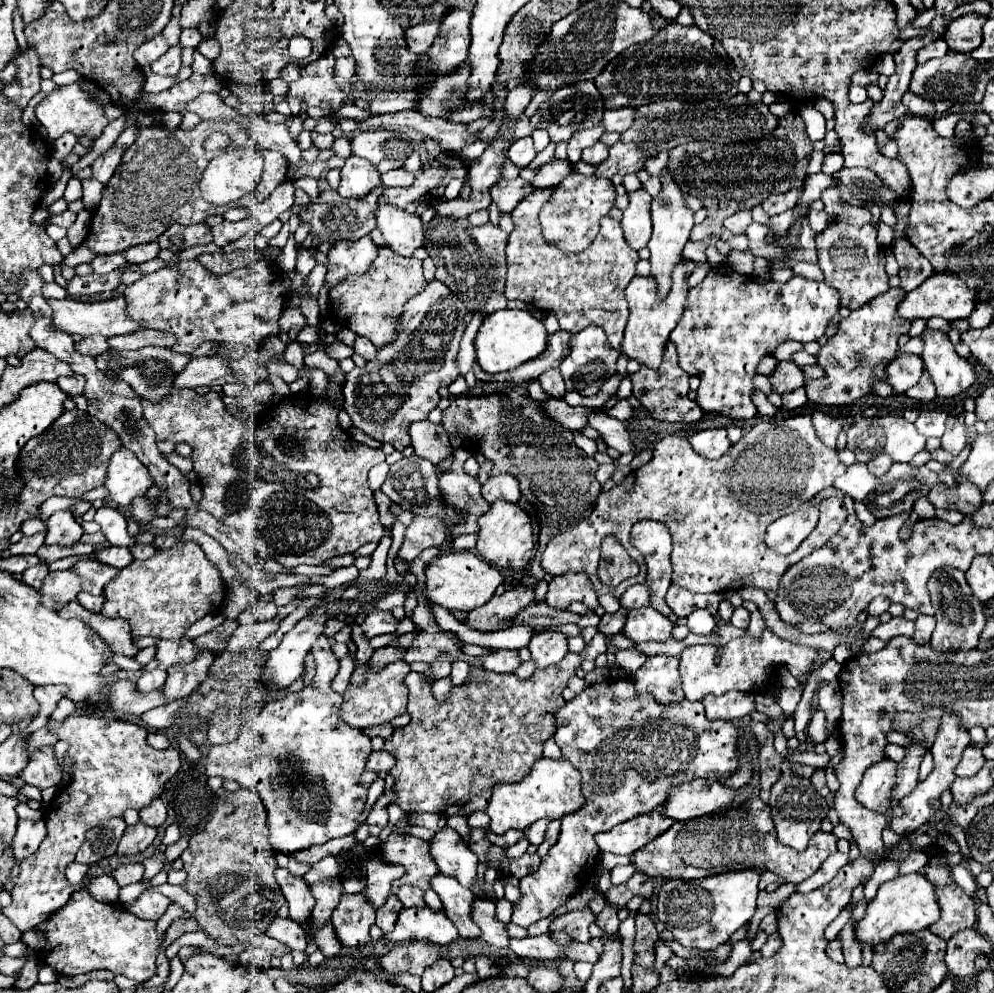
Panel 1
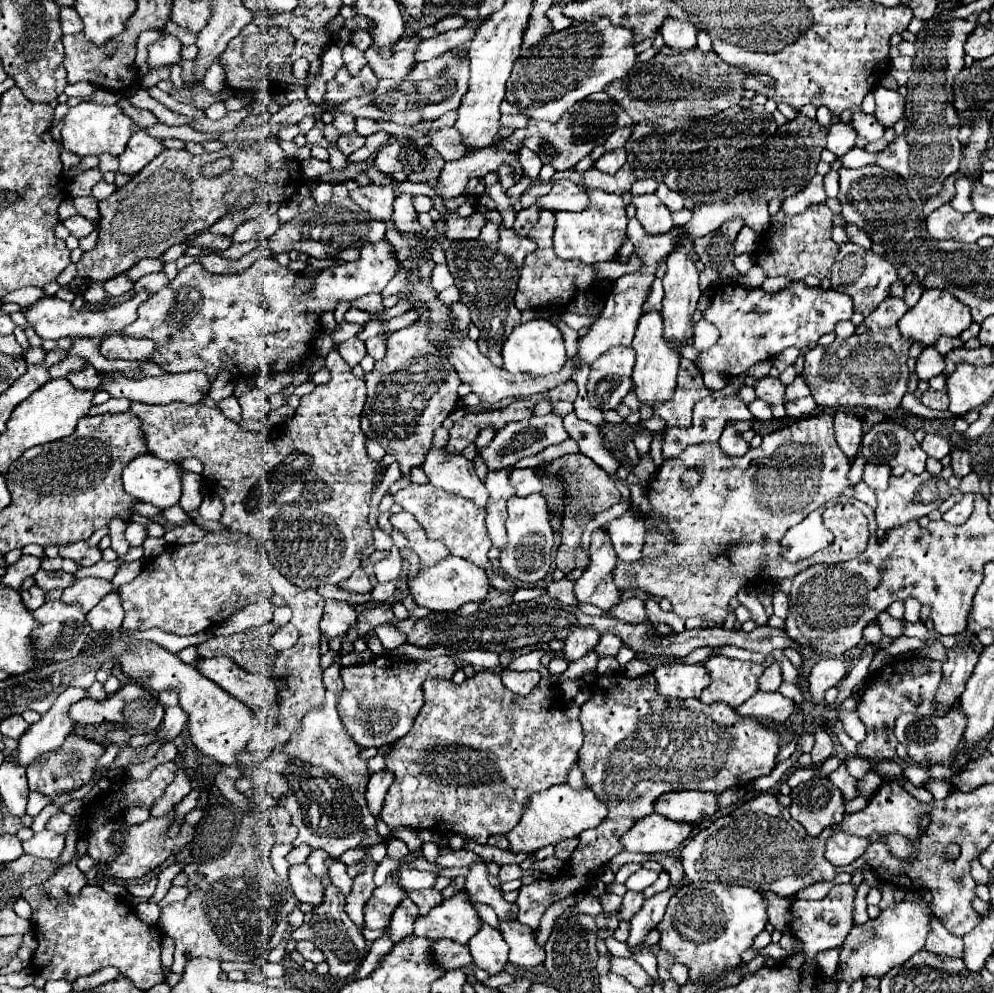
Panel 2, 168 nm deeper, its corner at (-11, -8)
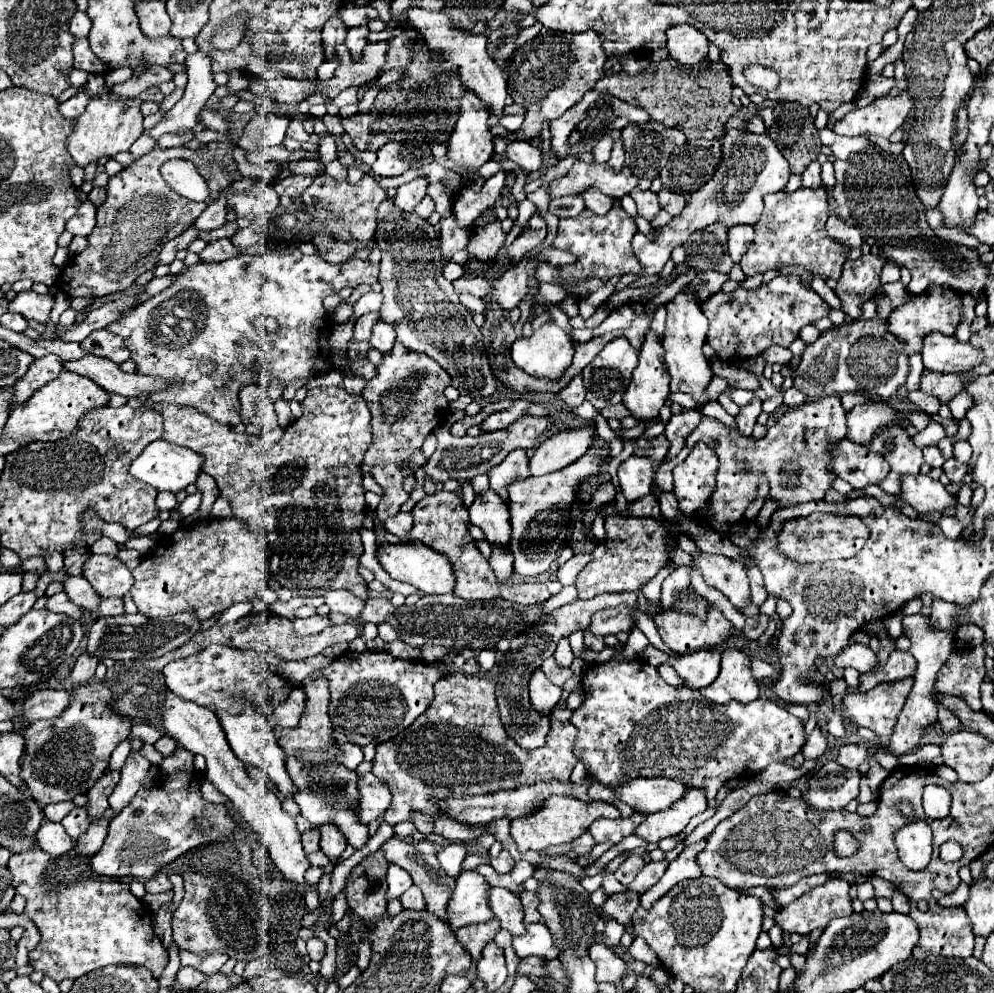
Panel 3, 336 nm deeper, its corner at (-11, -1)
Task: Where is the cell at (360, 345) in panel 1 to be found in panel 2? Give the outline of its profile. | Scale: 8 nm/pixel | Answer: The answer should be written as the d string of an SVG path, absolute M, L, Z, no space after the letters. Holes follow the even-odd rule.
M381 335L367 339L365 347L367 347L367 355L371 355L375 361L381 361L385 357L385 341L381 339Z

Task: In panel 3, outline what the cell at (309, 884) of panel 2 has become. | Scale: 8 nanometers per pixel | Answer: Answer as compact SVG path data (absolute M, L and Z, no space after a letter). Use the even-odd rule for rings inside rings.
M165 692L165 700L161 704L161 718L163 718L163 728L165 732L175 738L175 742L183 748L187 748L193 754L201 754L207 760L207 780L213 782L235 806L235 810L243 816L243 820L257 832L258 840L261 844L265 844L270 862L279 868L285 878L293 878L297 882L298 890L305 901L307 910L315 912L321 904L319 904L319 896L315 892L313 886L307 886L303 880L305 870L309 868L307 856L301 848L301 834L297 832L295 820L283 812L281 800L272 792L261 788L259 784L255 784L247 772L245 772L245 764L231 752L225 732L219 724L217 714L213 714L213 710L203 708L195 702L187 702L183 698L177 698L173 692Z

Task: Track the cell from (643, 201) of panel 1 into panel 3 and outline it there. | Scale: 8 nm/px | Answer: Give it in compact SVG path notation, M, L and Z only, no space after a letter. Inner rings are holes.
M635 188L633 192L631 192L631 198L635 200L635 204L637 204L637 212L639 212L639 216L643 216L645 220L653 220L655 218L655 214L661 210L661 206L659 206L659 200L657 200L657 194L653 194L651 190L639 190L639 188Z

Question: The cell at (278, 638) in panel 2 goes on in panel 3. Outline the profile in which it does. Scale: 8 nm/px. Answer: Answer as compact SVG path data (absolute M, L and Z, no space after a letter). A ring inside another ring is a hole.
M315 614L315 616L311 616L311 618L295 618L293 620L293 626L295 626L295 632L299 634L299 636L311 636L311 634L319 634L319 632L323 632L325 628L329 628L329 626L333 626L331 624L331 620L329 620L329 616L319 616L319 614Z

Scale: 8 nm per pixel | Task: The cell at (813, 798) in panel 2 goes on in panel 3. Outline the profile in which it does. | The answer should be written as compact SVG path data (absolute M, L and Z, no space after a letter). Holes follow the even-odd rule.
M825 762L811 778L809 792L803 794L805 802L817 810L843 810L859 794L859 770L843 768L837 762Z

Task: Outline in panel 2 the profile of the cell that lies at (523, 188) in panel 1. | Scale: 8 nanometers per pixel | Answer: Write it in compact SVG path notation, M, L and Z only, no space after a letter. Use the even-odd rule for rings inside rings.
M567 179L555 181L551 191L543 197L537 197L537 207L549 209L549 211L583 211L587 207L587 195L581 185L575 185Z

